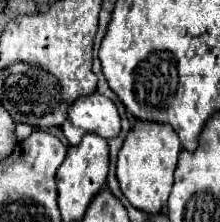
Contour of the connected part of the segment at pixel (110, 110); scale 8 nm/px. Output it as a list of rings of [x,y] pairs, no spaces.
[[[99,92],[91,96],[81,96],[69,108],[67,120],[63,122],[63,134],[69,144],[79,144],[81,138],[89,132],[99,134],[103,138],[113,138],[119,134],[119,112],[117,106]]]

